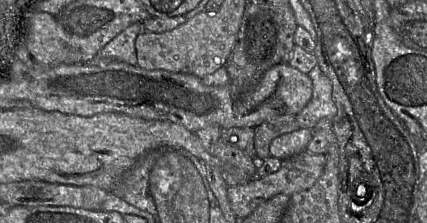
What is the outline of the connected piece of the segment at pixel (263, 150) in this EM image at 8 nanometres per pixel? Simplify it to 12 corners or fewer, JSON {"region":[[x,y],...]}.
{"region":[[274,116],[254,129],[257,159],[270,156],[270,143],[298,129],[296,116]]}

